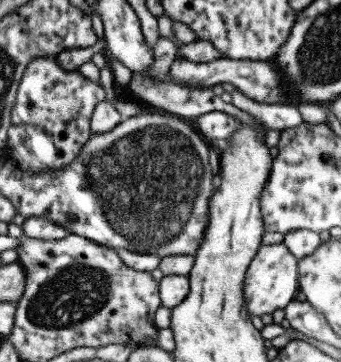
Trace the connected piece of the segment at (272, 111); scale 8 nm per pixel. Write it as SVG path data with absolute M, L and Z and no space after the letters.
M237 89L231 90L231 104L239 110L244 110L255 120L259 121L264 128L271 130L286 129L301 123L299 111L295 104L271 105L255 102L247 98Z

